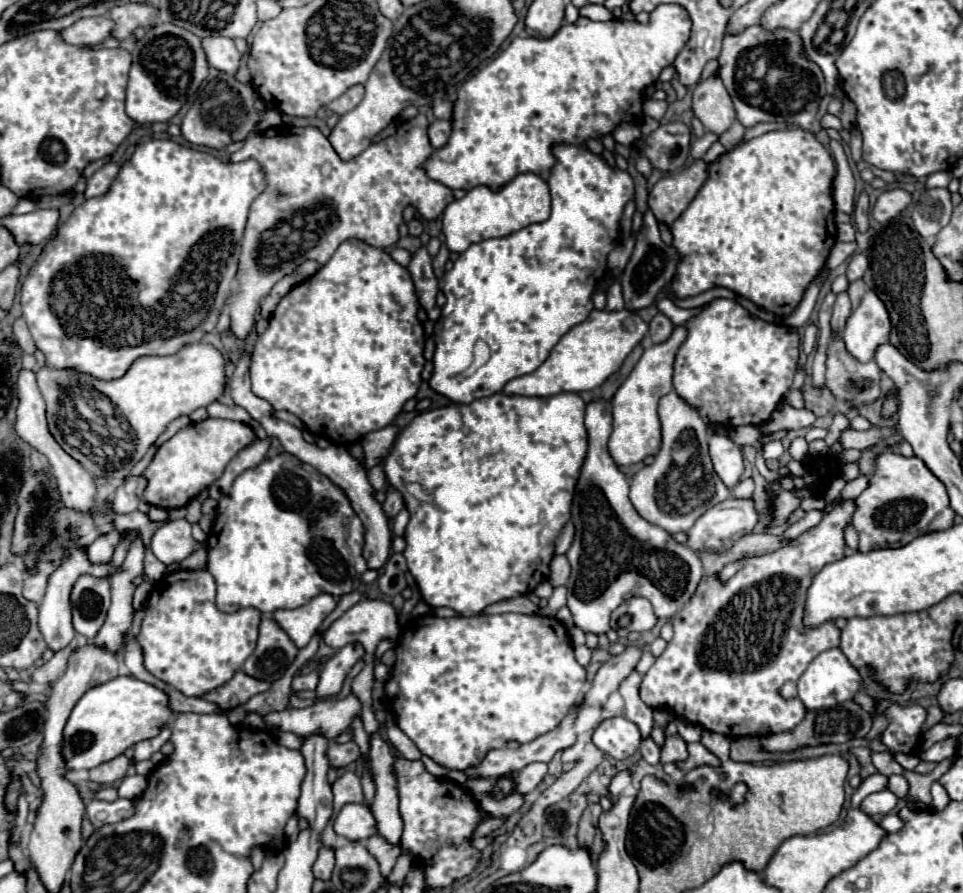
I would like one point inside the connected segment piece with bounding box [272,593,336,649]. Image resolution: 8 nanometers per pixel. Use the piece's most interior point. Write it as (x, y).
(301, 623)

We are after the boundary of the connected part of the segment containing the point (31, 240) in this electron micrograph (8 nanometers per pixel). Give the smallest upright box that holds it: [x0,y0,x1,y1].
[2,209,58,245]

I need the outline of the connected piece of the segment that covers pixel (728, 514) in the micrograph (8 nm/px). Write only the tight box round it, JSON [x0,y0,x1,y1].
[686,499,758,551]

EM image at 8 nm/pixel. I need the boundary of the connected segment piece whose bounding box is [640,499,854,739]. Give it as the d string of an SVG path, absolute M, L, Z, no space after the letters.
M854 499L836 505L822 523L792 539L790 545L766 553L762 557L748 557L746 565L722 585L718 577L706 577L696 589L696 595L674 615L672 627L674 637L656 659L656 663L644 675L640 685L640 697L652 709L664 707L672 709L676 717L688 719L708 731L722 733L730 739L746 735L770 735L794 729L806 715L800 699L782 699L778 689L790 681L798 679L808 663L822 651L840 645L840 631L834 623L824 623L816 629L806 629L802 625L802 611L806 589L824 565L834 563L844 557L844 529L854 517Z

